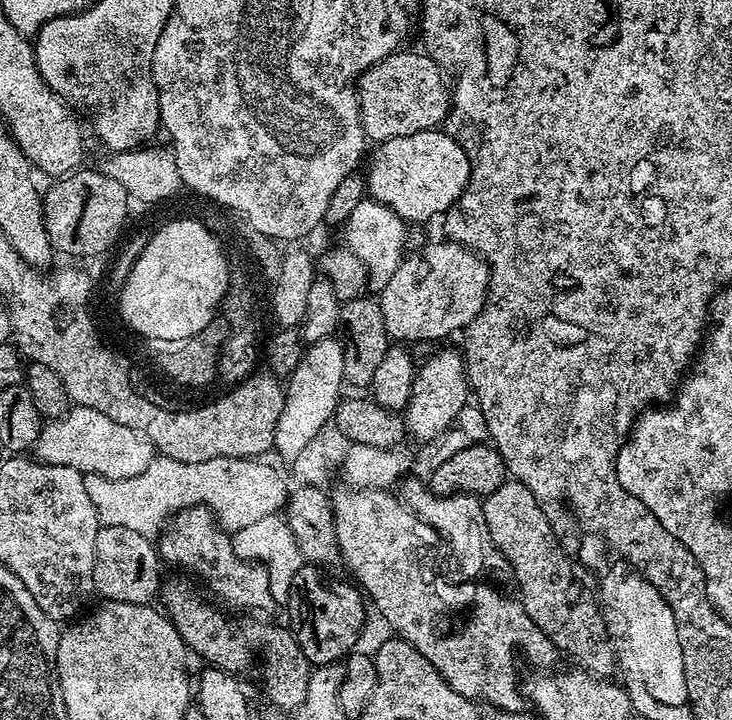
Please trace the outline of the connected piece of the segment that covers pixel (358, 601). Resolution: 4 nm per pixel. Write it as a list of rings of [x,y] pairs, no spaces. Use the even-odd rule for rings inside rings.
[[[316,566],[300,567],[298,574],[294,574],[294,582],[290,582],[286,601],[287,627],[292,629],[298,646],[302,646],[302,654],[306,654],[308,663],[313,666],[343,661],[359,645],[356,643],[364,628],[366,600],[361,589],[347,579],[335,580],[324,572],[327,571]]]

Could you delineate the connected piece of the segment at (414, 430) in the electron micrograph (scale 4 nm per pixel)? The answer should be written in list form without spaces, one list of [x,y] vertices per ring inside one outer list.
[[[440,352],[437,356],[429,355],[425,364],[421,363],[416,369],[414,386],[411,387],[410,402],[404,409],[405,429],[407,433],[420,440],[419,443],[425,444],[430,440],[435,440],[437,436],[450,428],[457,420],[456,416],[461,412],[466,398],[470,394],[470,385],[466,375],[466,365],[463,355],[456,352]]]

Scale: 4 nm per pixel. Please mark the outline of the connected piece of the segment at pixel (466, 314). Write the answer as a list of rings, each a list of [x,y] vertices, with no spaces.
[[[447,238],[405,255],[394,278],[379,289],[382,322],[396,342],[444,340],[467,329],[488,299],[488,264],[480,255]]]

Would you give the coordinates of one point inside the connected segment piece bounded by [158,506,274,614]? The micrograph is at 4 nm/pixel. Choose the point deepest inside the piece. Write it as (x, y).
(196, 541)

